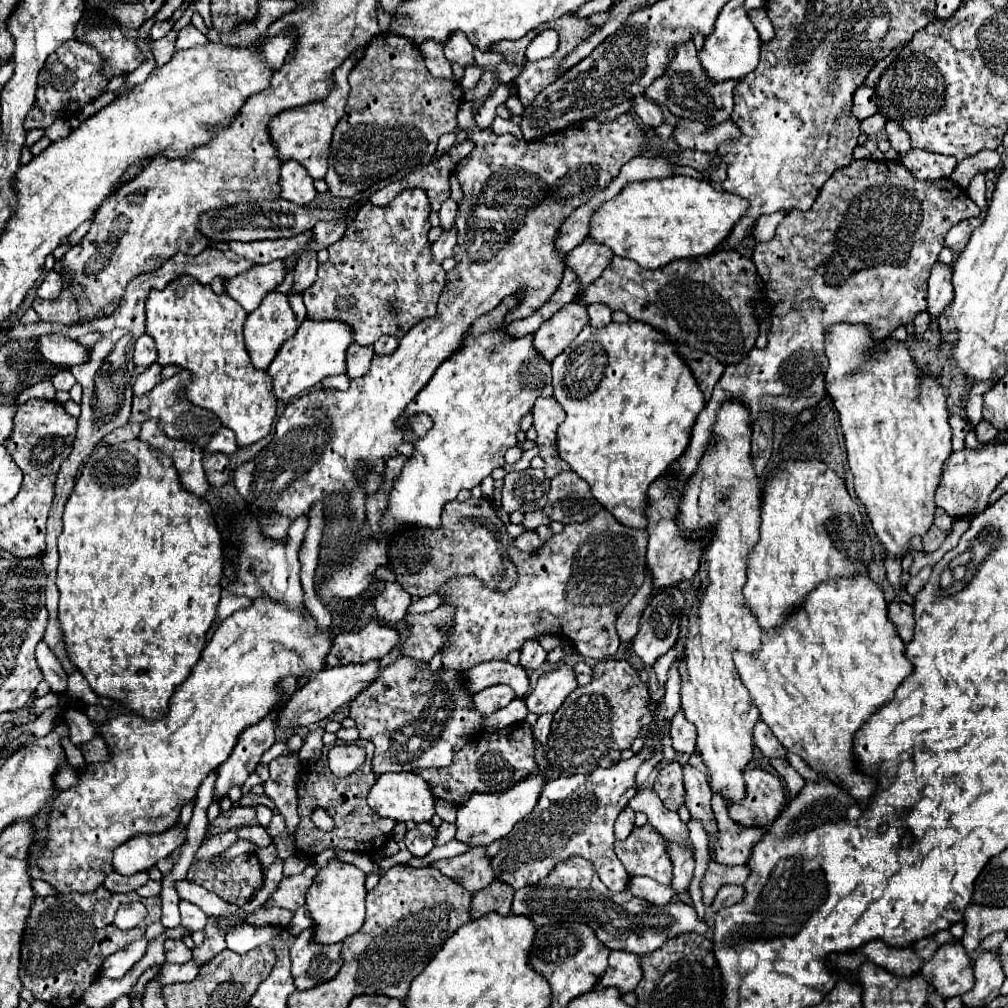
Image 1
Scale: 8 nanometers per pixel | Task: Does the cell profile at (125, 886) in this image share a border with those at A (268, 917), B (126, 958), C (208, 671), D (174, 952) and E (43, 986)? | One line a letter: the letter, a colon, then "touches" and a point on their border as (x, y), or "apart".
A: apart
B: apart
C: touches (106, 876)
D: apart
E: touches (116, 892)

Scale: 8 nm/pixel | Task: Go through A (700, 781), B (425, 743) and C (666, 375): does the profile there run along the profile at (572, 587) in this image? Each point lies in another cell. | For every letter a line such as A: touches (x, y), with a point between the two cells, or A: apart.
A: apart
B: touches (452, 668)
C: touches (620, 521)

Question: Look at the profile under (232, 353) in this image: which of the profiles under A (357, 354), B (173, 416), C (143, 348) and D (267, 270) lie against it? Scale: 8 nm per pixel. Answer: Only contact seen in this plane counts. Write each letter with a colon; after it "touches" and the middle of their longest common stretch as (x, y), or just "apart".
A: apart
B: touches (197, 404)
C: touches (155, 344)
D: touches (237, 302)

